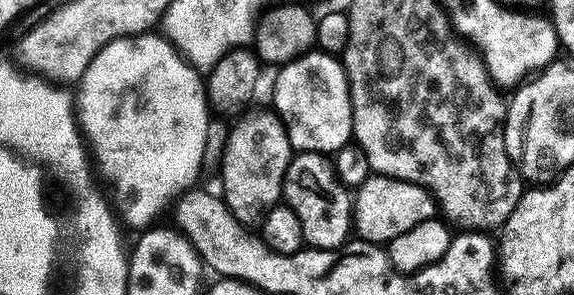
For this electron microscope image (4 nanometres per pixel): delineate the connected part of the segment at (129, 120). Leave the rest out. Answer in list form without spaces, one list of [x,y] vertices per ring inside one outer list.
[[[163,35],[122,36],[98,50],[75,89],[74,113],[90,149],[95,171],[98,176],[100,171],[101,178],[108,183],[106,196],[115,215],[135,230],[155,225],[159,221],[156,219],[167,208],[169,211],[180,195],[199,181],[196,179],[204,168],[204,151],[210,143],[207,136],[210,105],[206,84],[201,73]]]

